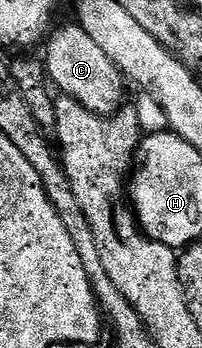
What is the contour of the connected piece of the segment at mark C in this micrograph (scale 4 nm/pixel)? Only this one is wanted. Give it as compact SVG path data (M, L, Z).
M70 20L66 26L58 25L55 33L44 43L43 65L48 81L61 89L60 93L74 98L83 108L102 116L112 116L126 105L125 86L127 79L121 69L87 36L87 32L76 21Z

